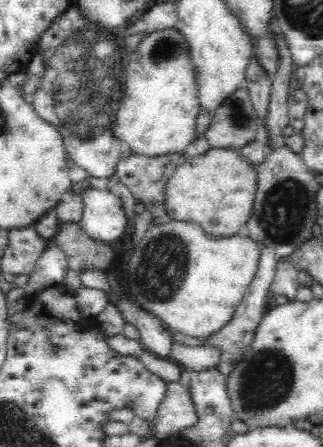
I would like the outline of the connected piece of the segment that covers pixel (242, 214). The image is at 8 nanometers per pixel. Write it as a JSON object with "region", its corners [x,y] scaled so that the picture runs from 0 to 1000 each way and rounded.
{"region":[[[644,333],[613,349],[582,351],[570,365],[545,374],[520,403],[511,427],[511,468],[517,490],[585,494],[616,503],[644,530],[718,530],[743,517],[743,508],[777,488],[780,465],[796,425],[796,385],[789,369],[762,360],[737,333]]]}

